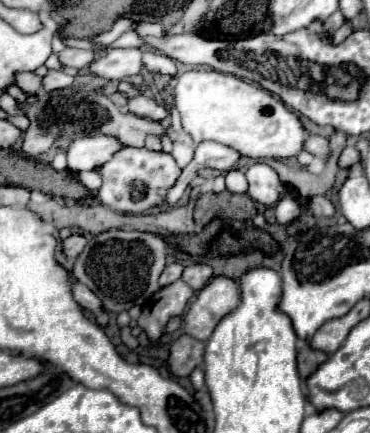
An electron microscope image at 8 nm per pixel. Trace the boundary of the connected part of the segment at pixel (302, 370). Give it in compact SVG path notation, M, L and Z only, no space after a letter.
M305 345L301 351L299 351L299 357L297 357L297 363L299 363L299 375L303 381L307 381L307 377L311 377L311 373L315 373L315 369L319 365L323 365L327 361L327 355L323 351L315 351L311 349L309 345Z

